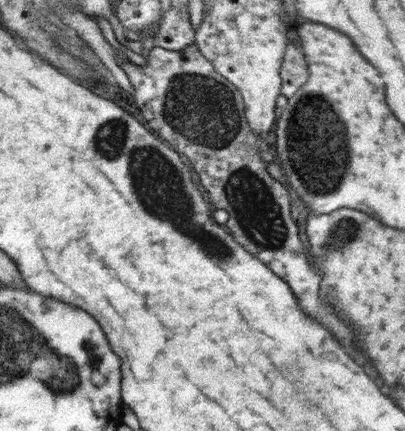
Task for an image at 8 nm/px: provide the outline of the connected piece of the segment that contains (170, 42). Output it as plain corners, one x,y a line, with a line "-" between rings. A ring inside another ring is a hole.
170,7
153,42
155,47
175,51
194,44
195,31
190,23
189,11

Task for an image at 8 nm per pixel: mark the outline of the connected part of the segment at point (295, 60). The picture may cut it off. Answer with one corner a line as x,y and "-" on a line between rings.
287,44
280,69
281,94
288,99
306,82
308,78
307,62
299,45

